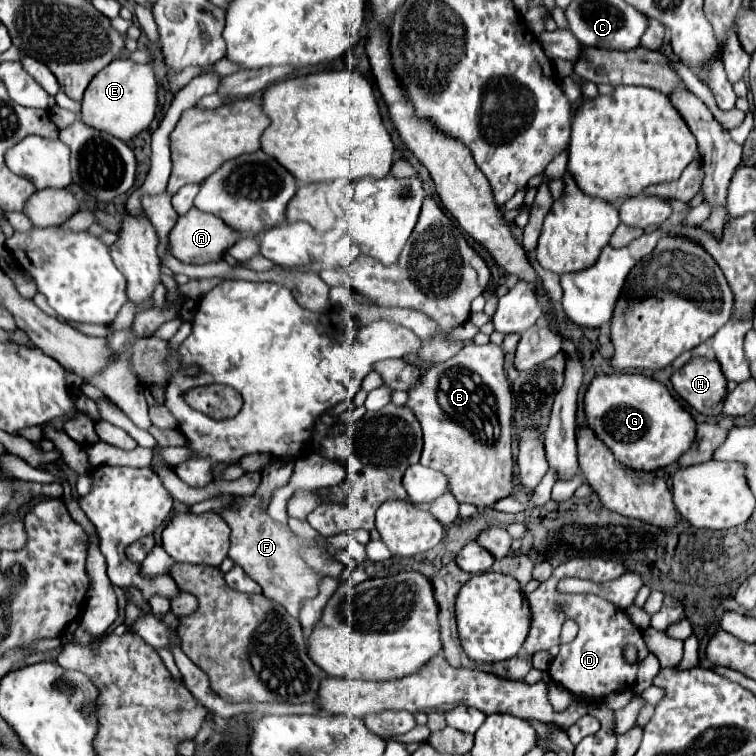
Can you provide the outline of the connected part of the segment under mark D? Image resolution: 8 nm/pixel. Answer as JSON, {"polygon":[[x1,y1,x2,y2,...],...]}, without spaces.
{"polygon":[[571,558,559,568,555,568,549,580,539,584,535,592,527,594,527,602,531,608,531,628,517,656,533,655,539,651,548,650,548,647,559,646,563,622,575,620,579,624,579,634,571,644,561,646,561,652,549,664,549,674,557,684,567,688,571,694,599,698,615,690,625,690,629,684,635,684,639,664,625,662,623,658,625,644,631,642,637,646,639,660,643,660,649,654,649,650,641,630,629,620,625,610,615,608,611,602,597,596,579,596,579,594,569,596,569,594,559,594,555,590,561,578,577,576,577,570,599,570,599,578,617,578,627,574,627,568,623,564,613,560,603,560,603,558]]}

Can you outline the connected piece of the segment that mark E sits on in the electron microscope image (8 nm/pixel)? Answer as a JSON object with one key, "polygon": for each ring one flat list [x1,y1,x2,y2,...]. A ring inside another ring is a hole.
{"polygon":[[115,58,87,86,83,96,81,120,95,130,103,130,127,142,151,124,151,120,155,118,155,106,157,106,157,80,153,70,147,64,137,64,129,58]]}

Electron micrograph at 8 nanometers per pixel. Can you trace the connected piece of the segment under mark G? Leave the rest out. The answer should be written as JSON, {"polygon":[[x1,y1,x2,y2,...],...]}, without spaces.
{"polygon":[[601,374,587,386,583,408,587,426,613,452,613,456,633,470,657,470,673,464,695,440,695,420,669,394,669,390,643,374]]}

